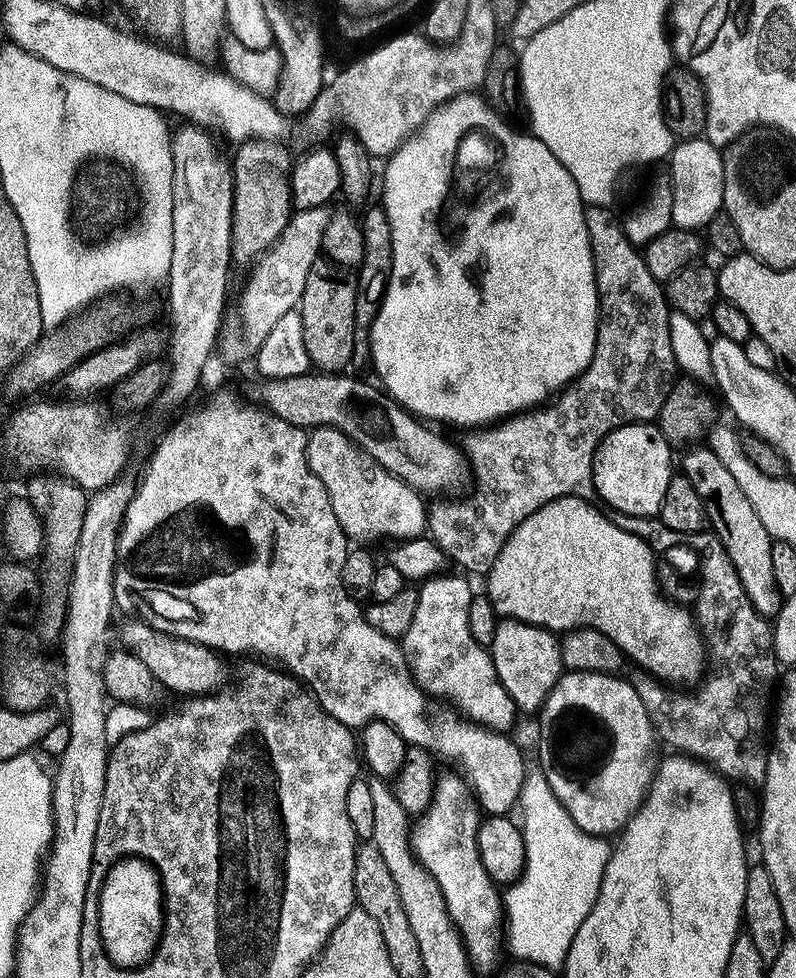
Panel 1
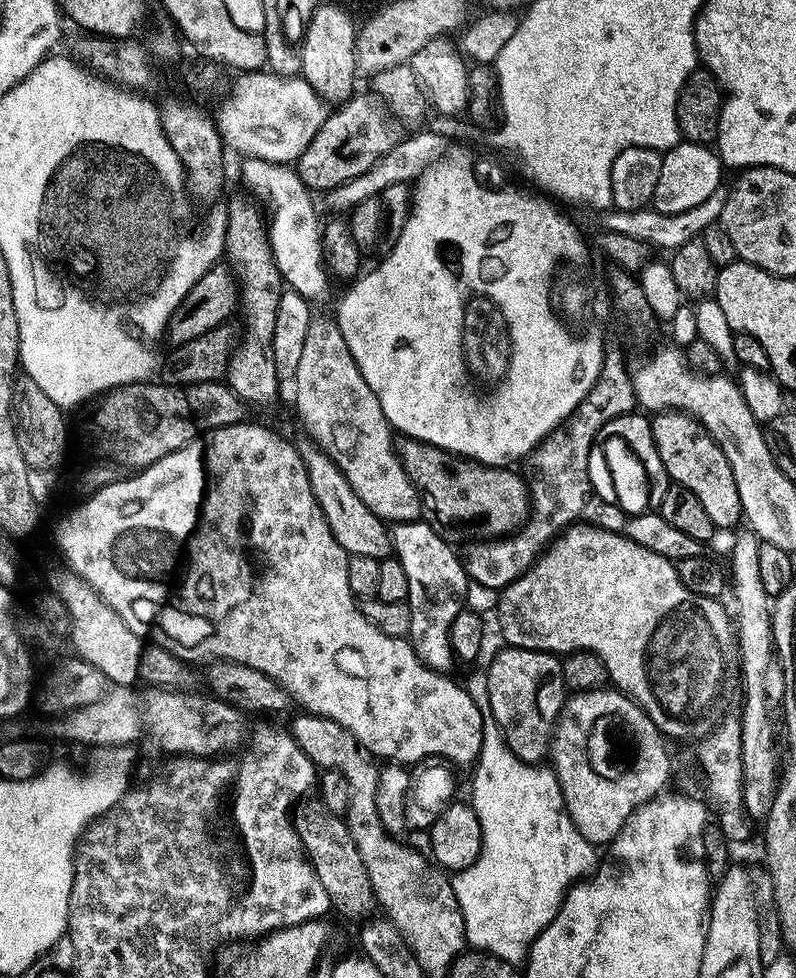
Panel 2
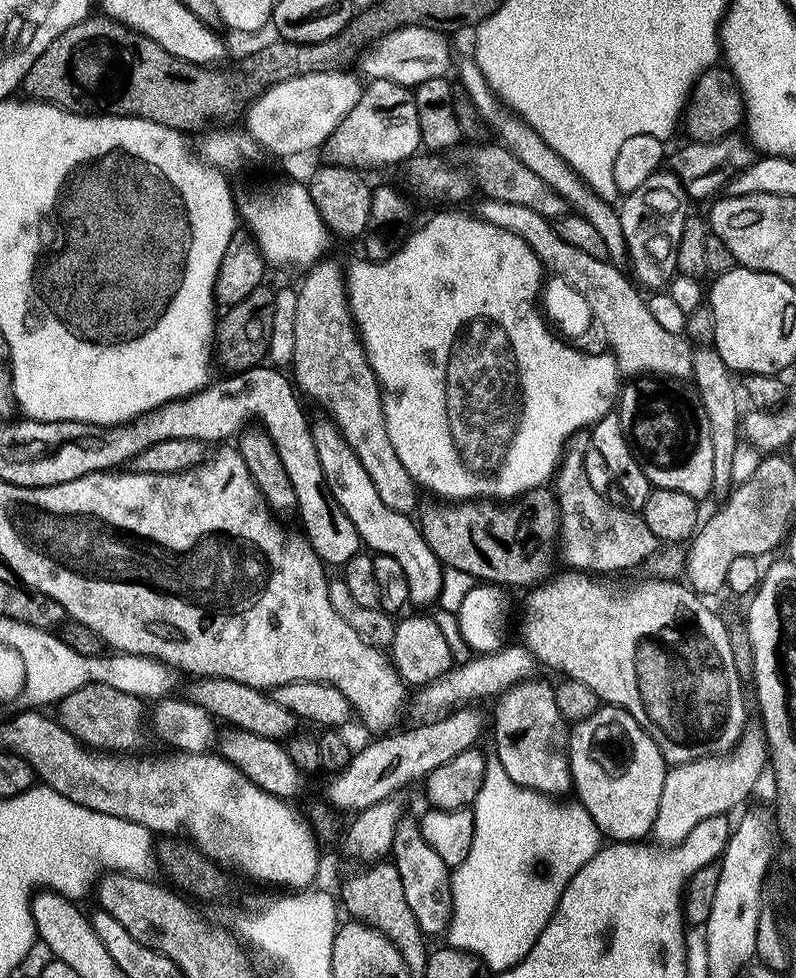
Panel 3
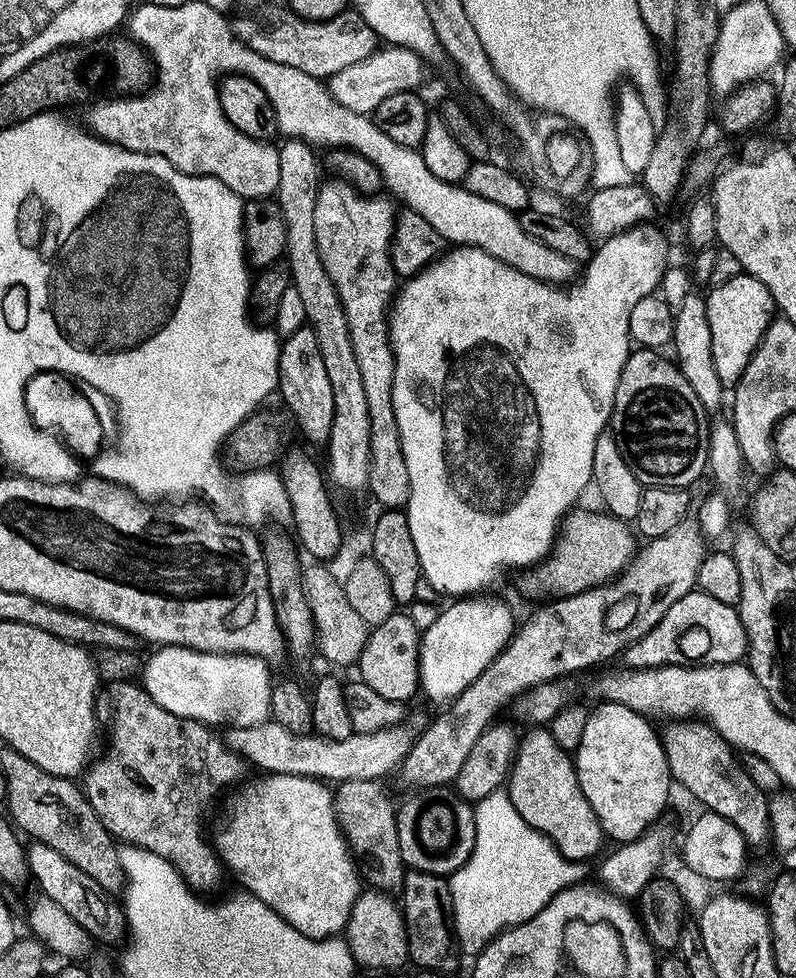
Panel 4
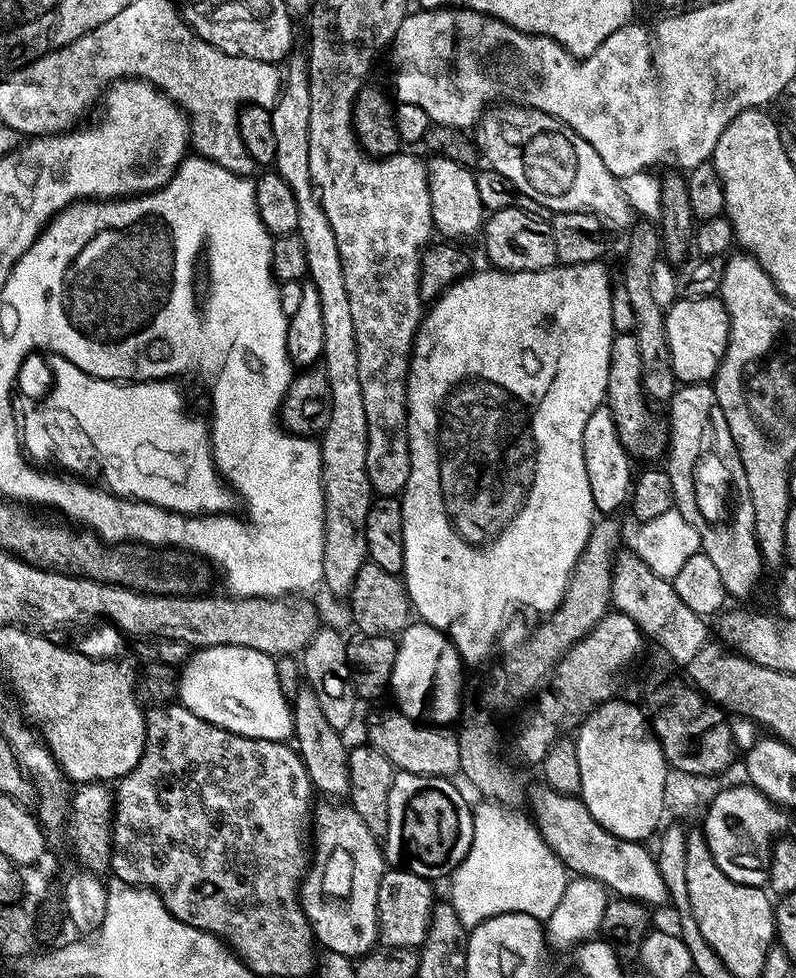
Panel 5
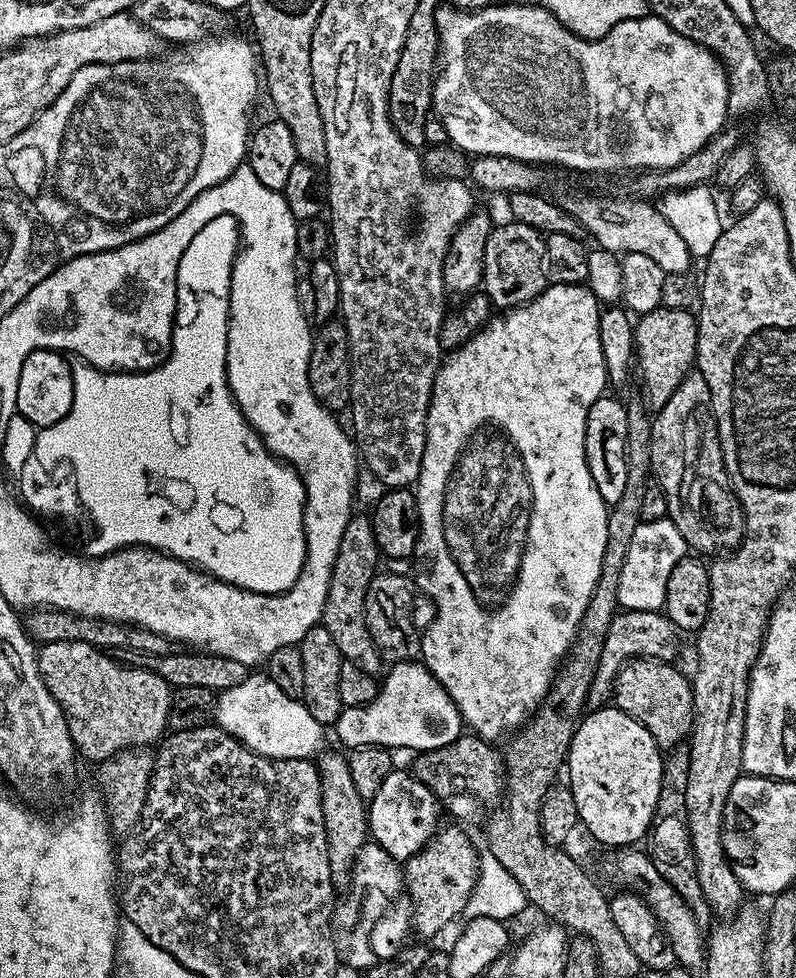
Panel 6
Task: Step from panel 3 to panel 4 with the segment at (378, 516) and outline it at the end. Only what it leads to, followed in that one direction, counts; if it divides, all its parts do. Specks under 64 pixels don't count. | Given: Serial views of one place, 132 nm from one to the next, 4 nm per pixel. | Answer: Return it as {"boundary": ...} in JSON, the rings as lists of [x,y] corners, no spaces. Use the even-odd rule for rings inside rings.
{"boundary":[[[305,326],[283,337],[278,374],[278,396],[284,399],[285,406],[292,411],[301,434],[312,444],[327,445],[330,426],[334,422],[334,394],[330,391],[330,378],[326,375],[322,350],[318,350],[318,338],[314,338],[312,328]]]}

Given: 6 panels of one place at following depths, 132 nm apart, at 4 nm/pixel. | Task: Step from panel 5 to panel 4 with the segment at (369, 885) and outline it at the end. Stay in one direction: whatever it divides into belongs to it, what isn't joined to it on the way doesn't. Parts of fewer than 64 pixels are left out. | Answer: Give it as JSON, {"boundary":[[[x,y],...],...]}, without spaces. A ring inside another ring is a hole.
{"boundary":[[[273,772],[259,778],[261,780],[253,784],[245,783],[231,793],[228,820],[221,822],[216,840],[214,836],[214,847],[220,863],[231,875],[233,872],[240,879],[239,887],[243,891],[257,896],[306,938],[326,940],[339,937],[347,929],[350,910],[362,891],[362,877],[348,850],[340,823],[336,821],[333,789],[311,776]]]}

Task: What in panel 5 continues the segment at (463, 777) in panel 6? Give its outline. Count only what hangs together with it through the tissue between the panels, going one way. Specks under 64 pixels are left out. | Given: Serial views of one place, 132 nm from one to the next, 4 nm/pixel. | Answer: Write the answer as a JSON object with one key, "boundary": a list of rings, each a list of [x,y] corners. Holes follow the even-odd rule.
{"boundary":[[[384,712],[368,728],[367,743],[373,748],[377,748],[392,763],[392,767],[410,774],[422,774],[423,776],[443,776],[452,778],[460,770],[460,741],[455,731],[450,731],[444,726],[427,726],[425,723],[410,719],[402,712]]]}

